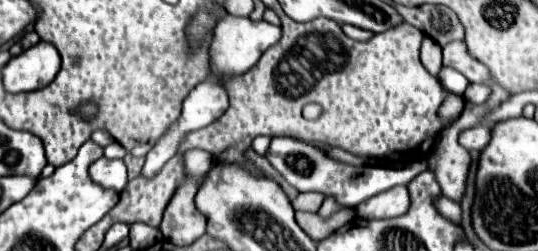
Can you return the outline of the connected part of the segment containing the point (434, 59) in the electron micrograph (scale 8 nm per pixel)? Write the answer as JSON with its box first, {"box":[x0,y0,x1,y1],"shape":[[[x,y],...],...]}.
{"box":[421,38,443,80],"shape":[[[425,38],[423,40],[423,46],[421,46],[421,62],[427,68],[427,72],[439,80],[439,72],[443,68],[443,64],[441,64],[441,46],[435,44],[431,38]]]}

